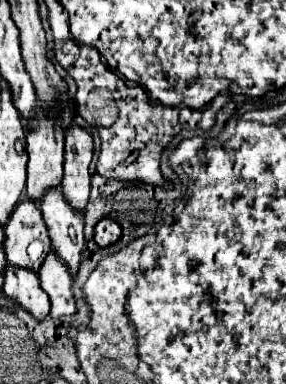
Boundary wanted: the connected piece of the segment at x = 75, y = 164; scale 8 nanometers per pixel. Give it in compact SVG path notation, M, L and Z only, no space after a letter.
M73 124L65 134L65 174L61 188L65 202L79 214L85 214L85 206L89 200L91 156L93 156L91 134Z

